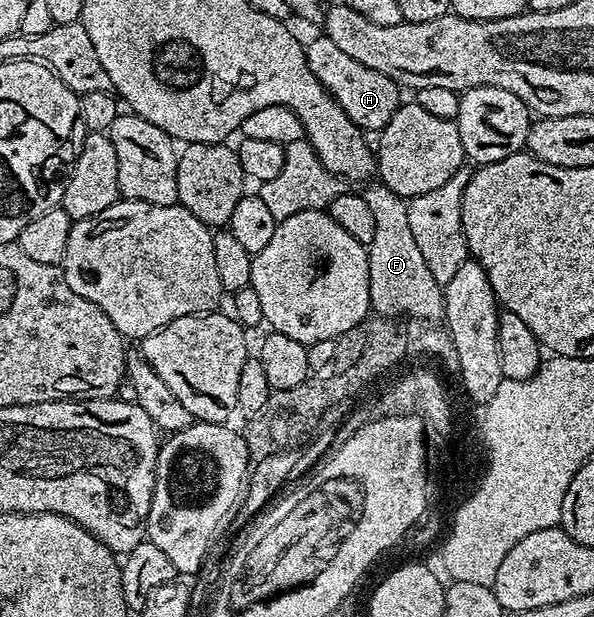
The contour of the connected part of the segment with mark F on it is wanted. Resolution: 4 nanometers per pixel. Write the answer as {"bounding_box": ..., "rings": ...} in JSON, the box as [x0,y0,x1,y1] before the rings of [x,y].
{"bounding_box":[363,182,445,321],"rings":[[[380,182],[366,183],[363,195],[367,206],[371,206],[371,214],[375,214],[377,225],[389,224],[389,240],[378,238],[372,240],[367,246],[372,311],[378,317],[440,321],[445,311],[443,286],[439,282],[435,282],[435,277],[431,275],[427,262],[423,262],[423,253],[419,251],[415,237],[411,234],[411,225],[407,219],[409,200],[395,194],[387,185]]]}

